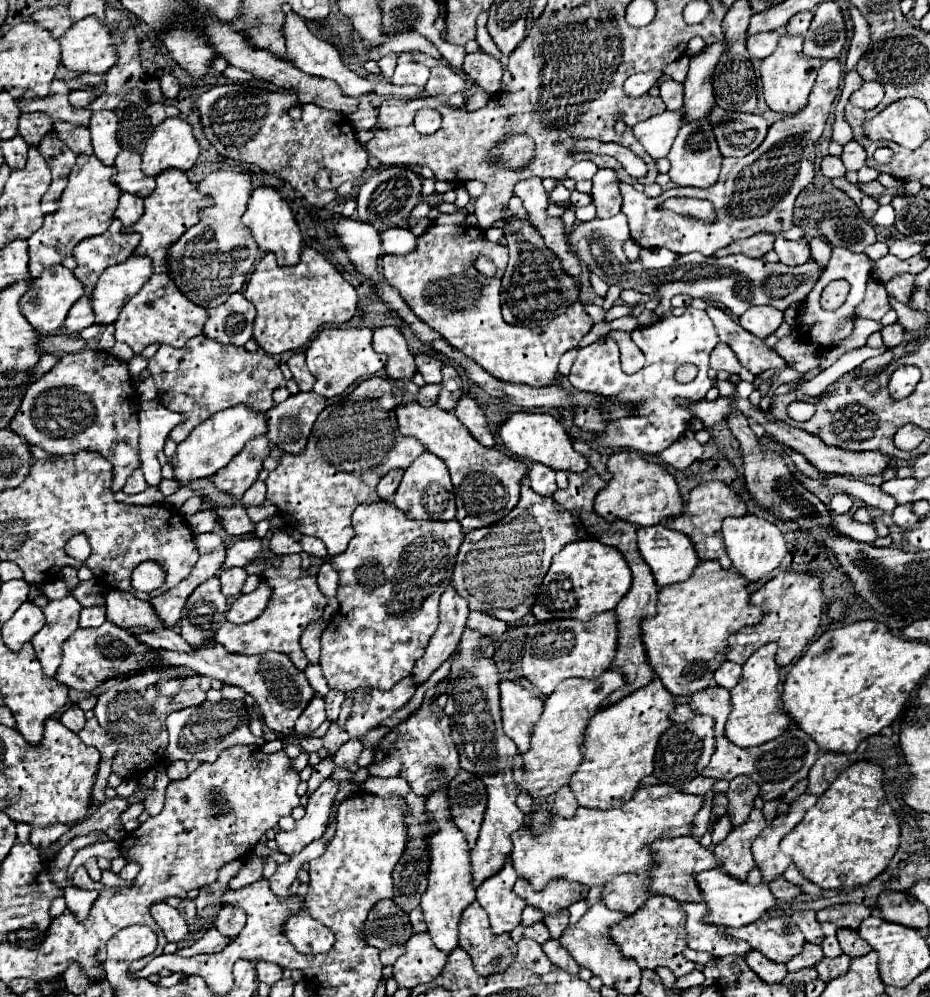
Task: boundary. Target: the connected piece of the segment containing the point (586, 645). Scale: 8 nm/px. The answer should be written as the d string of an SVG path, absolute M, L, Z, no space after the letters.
M614 610L603 612L597 615L597 619L591 619L591 621L579 621L579 619L551 619L549 623L535 623L535 625L527 625L527 627L519 627L523 629L523 639L525 639L525 651L523 651L523 659L521 659L521 671L523 671L523 677L527 677L533 685L537 685L537 689L543 693L543 695L551 695L555 685L559 685L563 679L567 677L585 677L585 679L595 679L601 675L601 671L609 669L609 663L613 661L613 647L617 647L618 643L618 621Z

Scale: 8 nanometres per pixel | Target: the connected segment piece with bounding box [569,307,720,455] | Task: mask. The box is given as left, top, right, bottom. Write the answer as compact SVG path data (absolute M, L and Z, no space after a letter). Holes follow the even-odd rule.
M687 307L681 317L669 315L659 319L659 323L651 327L637 327L631 333L631 339L637 343L647 359L647 365L641 371L633 375L623 373L617 343L595 341L579 351L577 363L573 363L569 373L569 381L577 391L593 391L597 395L617 399L615 409L605 409L609 421L615 421L615 425L609 425L605 433L597 433L595 443L603 447L627 447L643 451L647 455L657 455L665 447L675 443L685 433L687 421L693 419L693 413L689 413L687 407L679 407L673 399L685 397L697 401L703 399L712 387L713 380L708 376L709 357L720 339L707 313L693 307ZM683 363L693 363L699 367L699 375L687 385L677 383L673 377L675 369Z

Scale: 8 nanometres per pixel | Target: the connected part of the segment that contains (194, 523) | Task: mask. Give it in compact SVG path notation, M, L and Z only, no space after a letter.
M213 509L197 511L189 517L189 527L193 533L209 533L217 525L217 515Z

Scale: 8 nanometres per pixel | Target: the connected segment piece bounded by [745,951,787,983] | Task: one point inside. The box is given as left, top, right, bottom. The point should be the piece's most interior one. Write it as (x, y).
(770, 972)

